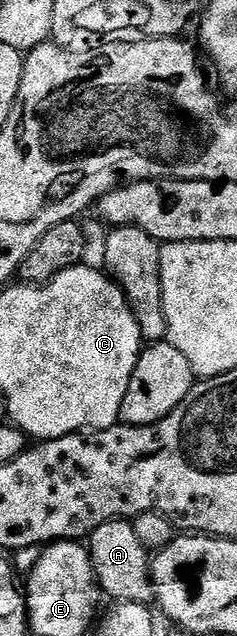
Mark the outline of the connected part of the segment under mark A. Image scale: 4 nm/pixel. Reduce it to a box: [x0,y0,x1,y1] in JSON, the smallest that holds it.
[90,519,154,604]

